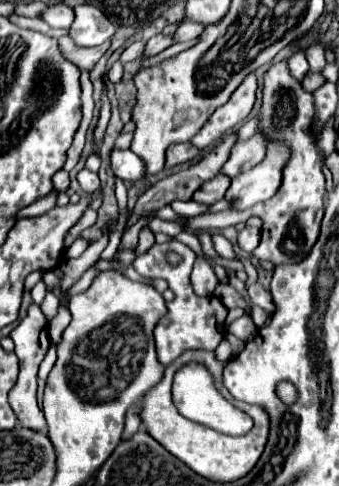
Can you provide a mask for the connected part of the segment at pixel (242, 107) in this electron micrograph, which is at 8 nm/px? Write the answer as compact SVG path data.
M249 74L239 84L239 88L229 96L229 100L223 106L219 106L217 112L213 112L209 122L201 128L201 134L197 134L197 138L193 138L191 142L199 150L203 150L213 142L217 142L229 128L239 126L249 116L255 104L255 92L257 92L257 76Z

